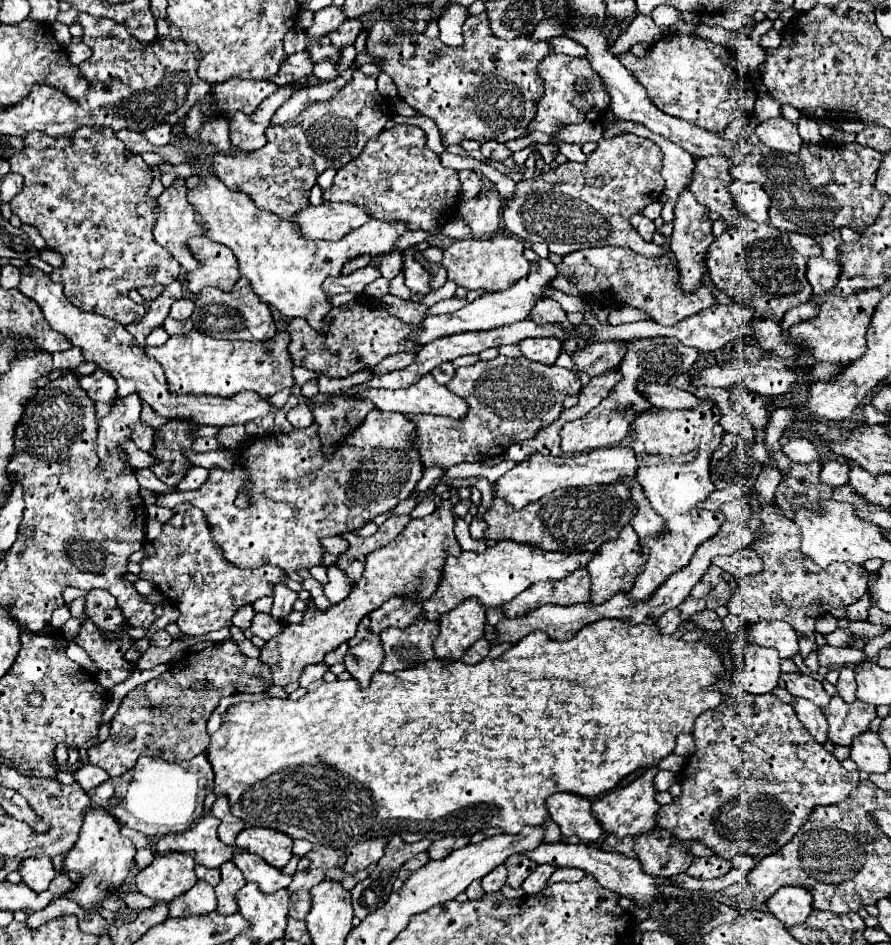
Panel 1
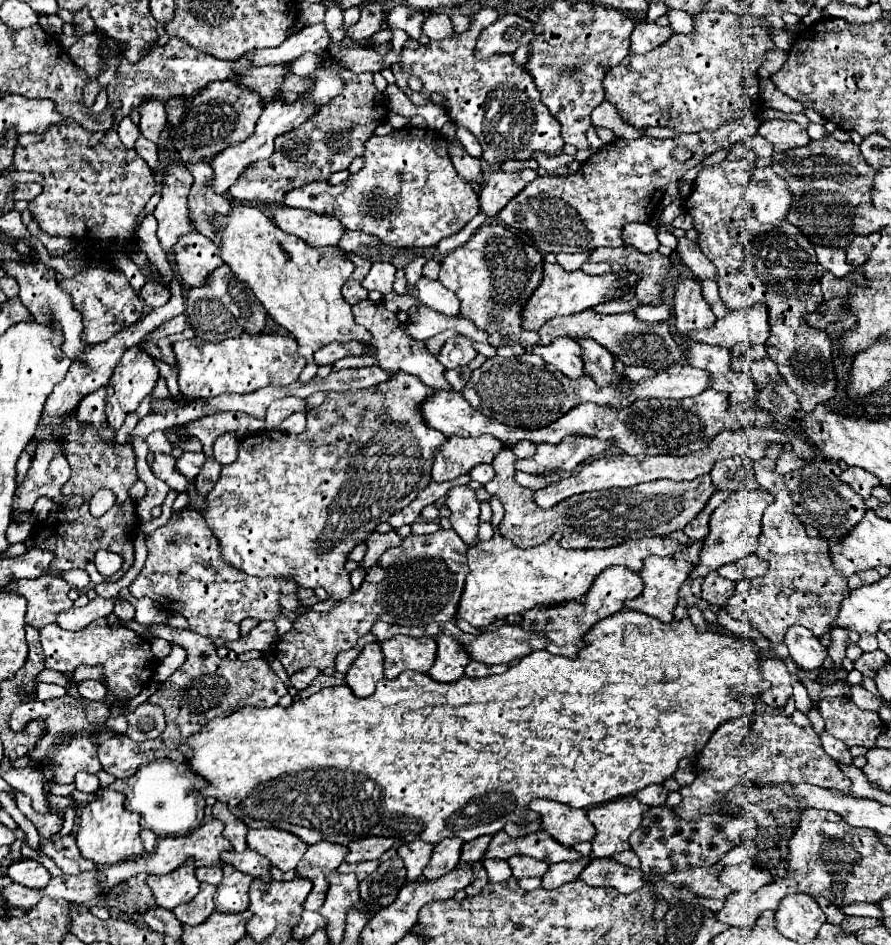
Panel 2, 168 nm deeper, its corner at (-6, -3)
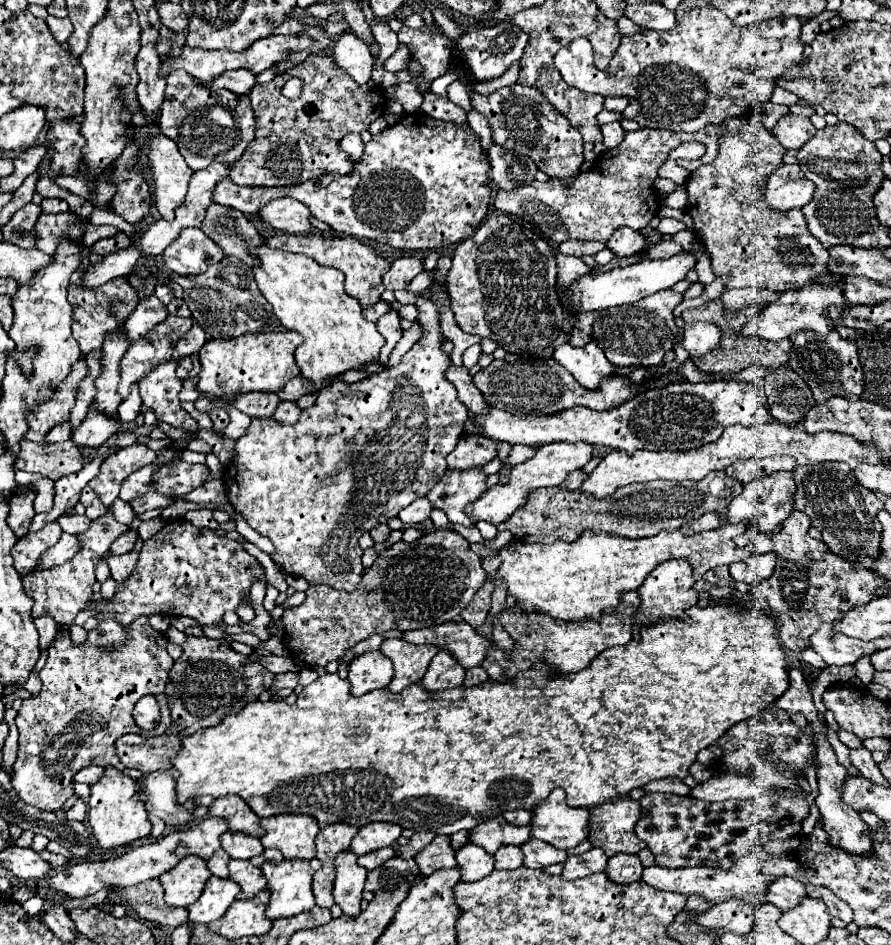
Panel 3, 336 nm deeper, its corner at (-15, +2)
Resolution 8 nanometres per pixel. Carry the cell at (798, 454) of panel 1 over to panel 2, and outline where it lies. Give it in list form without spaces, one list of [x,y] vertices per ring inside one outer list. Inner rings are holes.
[[[783,451],[783,453],[777,457],[777,461],[775,461],[775,471],[781,473],[781,475],[785,475],[785,473],[789,473],[789,471],[801,469],[803,465],[805,465],[805,461],[797,459],[797,457],[795,457],[793,453],[789,453],[789,451]]]

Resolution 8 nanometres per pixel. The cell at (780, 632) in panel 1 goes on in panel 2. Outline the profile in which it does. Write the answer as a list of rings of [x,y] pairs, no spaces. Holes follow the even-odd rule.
[[[791,627],[785,635],[785,645],[797,667],[805,671],[817,671],[823,667],[829,649],[821,645],[819,637],[805,627]]]

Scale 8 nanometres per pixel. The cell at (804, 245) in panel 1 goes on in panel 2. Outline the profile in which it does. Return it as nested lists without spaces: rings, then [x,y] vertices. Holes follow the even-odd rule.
[[[816,245],[814,246],[817,251],[817,257],[819,257],[819,263],[829,271],[833,273],[835,277],[847,277],[849,273],[853,273],[855,269],[847,263],[847,253],[845,249],[839,249],[839,247],[827,247]]]

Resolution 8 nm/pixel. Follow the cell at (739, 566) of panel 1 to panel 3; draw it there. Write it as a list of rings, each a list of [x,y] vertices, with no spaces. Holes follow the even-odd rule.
[[[772,552],[754,554],[754,556],[748,556],[740,562],[734,562],[730,566],[730,576],[734,580],[748,582],[748,584],[754,586],[754,584],[770,578],[772,572],[774,572],[774,566],[776,566],[776,556]]]

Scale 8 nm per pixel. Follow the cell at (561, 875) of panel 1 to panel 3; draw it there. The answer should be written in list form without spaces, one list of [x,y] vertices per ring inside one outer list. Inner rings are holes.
[[[614,854],[608,858],[608,866],[604,874],[616,884],[638,882],[642,876],[642,864],[636,854]]]

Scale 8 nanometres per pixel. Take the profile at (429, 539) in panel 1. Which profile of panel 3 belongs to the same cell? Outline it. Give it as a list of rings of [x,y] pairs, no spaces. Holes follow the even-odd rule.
[[[440,528],[424,534],[416,542],[396,542],[378,554],[376,562],[366,570],[364,580],[356,592],[340,592],[328,586],[310,586],[306,592],[306,600],[298,608],[290,608],[284,612],[284,646],[290,656],[302,666],[326,666],[332,660],[338,660],[348,648],[356,646],[360,640],[370,634],[382,634],[390,628],[396,630],[414,630],[428,628],[434,624],[444,624],[456,620],[462,610],[470,604],[474,594],[480,590],[484,582],[482,560],[472,552],[470,542],[454,530]]]

